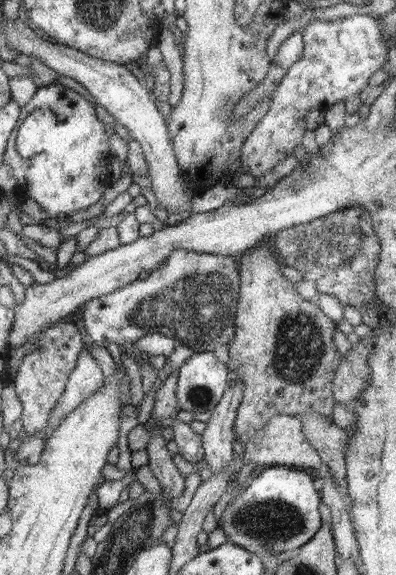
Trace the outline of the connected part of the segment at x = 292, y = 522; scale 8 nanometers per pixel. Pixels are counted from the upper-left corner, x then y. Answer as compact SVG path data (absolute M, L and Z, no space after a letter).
M267 466L257 478L249 479L248 486L230 500L222 513L222 522L217 523L217 528L224 530L228 542L239 545L245 550L259 554L267 548L274 555L291 554L308 543L321 528L320 511L318 511L320 494L314 487L314 479L308 473L304 473L303 469L294 467L288 469L288 466Z

